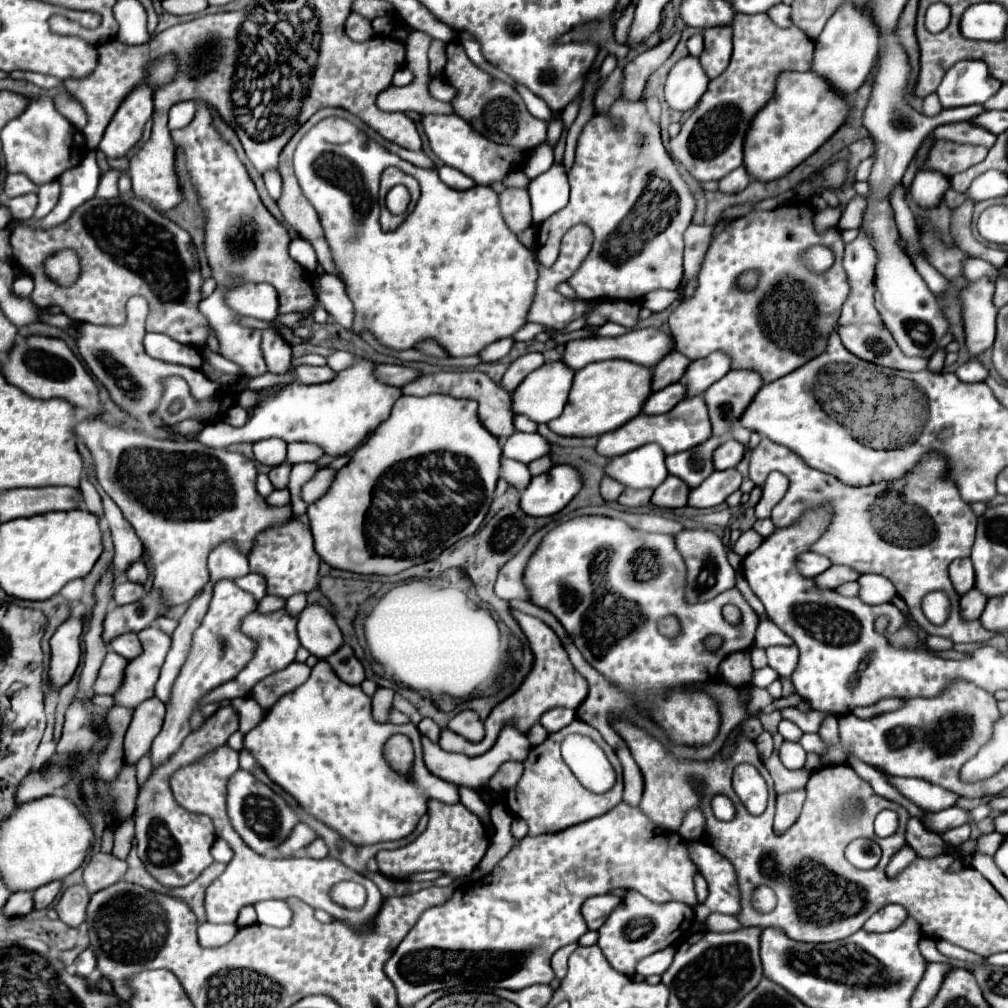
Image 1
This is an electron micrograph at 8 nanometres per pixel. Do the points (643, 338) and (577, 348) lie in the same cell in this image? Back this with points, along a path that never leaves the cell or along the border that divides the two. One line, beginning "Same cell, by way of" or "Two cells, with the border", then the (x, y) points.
Same cell, by way of (613, 345)

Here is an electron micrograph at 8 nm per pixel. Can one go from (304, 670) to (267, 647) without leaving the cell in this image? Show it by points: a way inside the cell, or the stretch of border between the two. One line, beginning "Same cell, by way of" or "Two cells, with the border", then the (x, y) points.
Two cells, with the border (251, 696), (251, 690), (253, 690), (256, 683), (261, 682), (268, 675), (276, 674), (278, 671), (285, 669), (295, 660)

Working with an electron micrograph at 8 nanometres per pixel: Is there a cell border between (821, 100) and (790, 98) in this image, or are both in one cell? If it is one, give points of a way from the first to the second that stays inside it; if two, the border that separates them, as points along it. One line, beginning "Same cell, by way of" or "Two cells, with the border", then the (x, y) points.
Same cell, by way of (822, 98)

